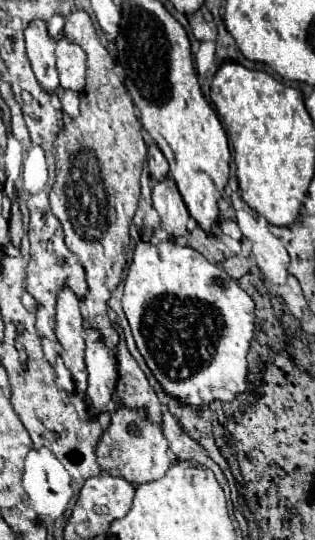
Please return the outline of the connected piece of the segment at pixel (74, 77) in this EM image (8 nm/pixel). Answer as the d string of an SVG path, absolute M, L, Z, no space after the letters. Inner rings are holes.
M61 38L57 42L55 56L57 56L57 72L61 88L81 92L85 88L87 54L81 50L81 46L69 42L67 38Z

